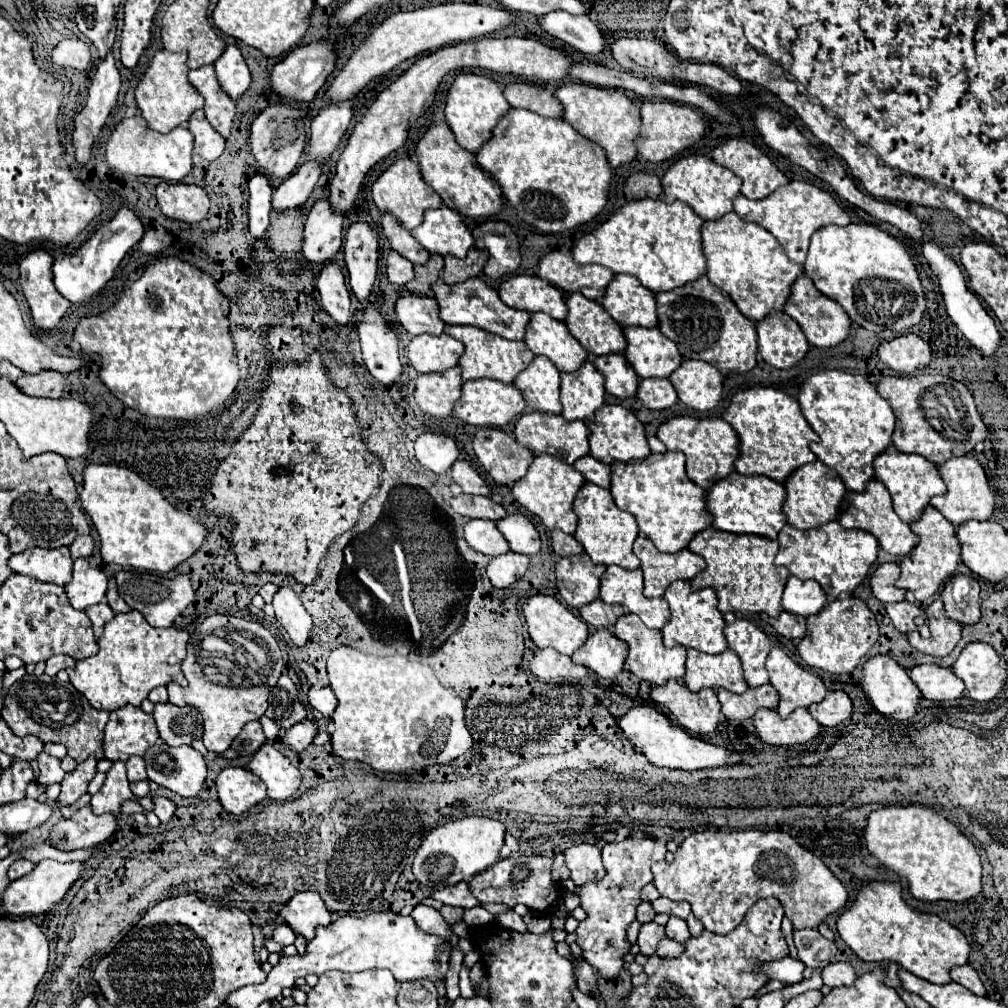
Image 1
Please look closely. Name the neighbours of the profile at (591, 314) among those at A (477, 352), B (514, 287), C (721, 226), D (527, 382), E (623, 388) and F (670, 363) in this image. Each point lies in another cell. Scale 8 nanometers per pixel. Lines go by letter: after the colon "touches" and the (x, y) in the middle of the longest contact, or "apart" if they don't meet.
A: apart
B: touches (566, 306)
C: apart
D: apart
E: touches (607, 354)
F: touches (625, 339)

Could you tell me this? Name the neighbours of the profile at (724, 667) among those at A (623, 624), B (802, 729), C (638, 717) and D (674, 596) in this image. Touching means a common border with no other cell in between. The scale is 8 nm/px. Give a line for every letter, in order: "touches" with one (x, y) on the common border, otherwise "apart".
A: touches (684, 664)
B: apart
C: apart
D: touches (706, 652)

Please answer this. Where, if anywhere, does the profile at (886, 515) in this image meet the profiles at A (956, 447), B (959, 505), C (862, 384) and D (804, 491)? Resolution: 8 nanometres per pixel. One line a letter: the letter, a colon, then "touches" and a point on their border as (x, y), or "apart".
A: apart
B: apart
C: touches (863, 490)
D: touches (841, 504)

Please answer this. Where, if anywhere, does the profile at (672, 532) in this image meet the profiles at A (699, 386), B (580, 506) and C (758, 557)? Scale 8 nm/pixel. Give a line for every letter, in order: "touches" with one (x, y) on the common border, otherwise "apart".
A: apart
B: touches (624, 510)
C: touches (696, 533)

